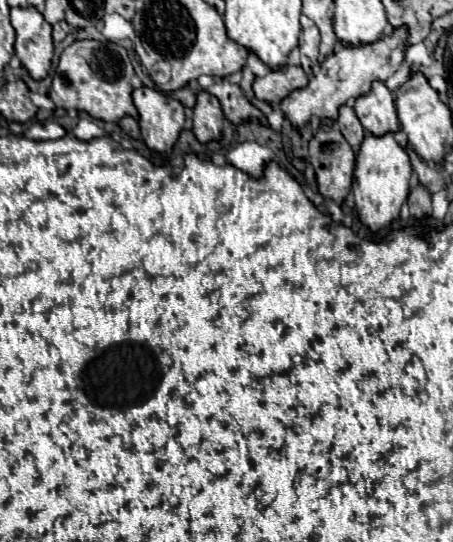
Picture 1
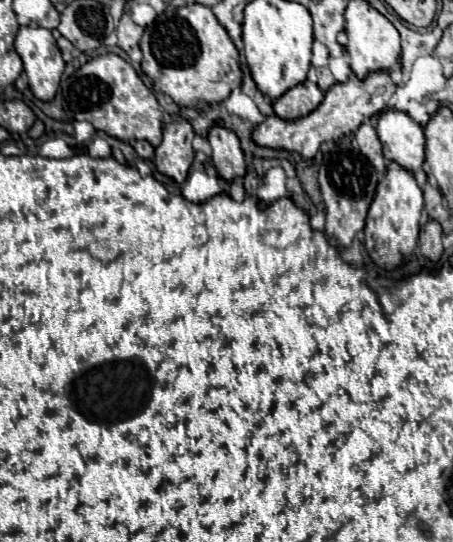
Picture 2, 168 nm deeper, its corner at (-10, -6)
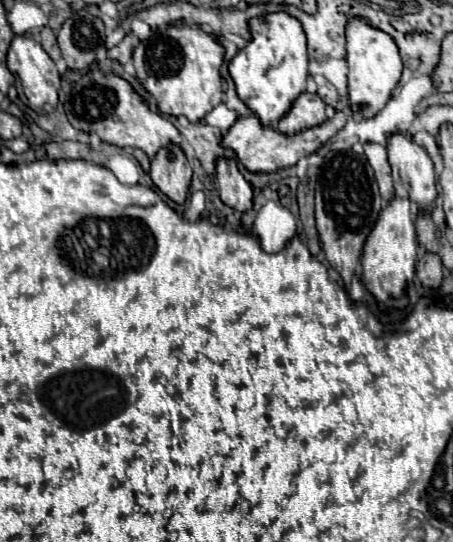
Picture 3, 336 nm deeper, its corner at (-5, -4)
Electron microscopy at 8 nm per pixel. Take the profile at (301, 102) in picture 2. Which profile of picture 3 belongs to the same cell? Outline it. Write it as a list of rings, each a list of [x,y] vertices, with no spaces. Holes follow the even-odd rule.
[[[303,93],[293,103],[291,111],[279,121],[277,131],[283,135],[295,135],[295,133],[301,133],[305,129],[317,127],[317,125],[327,121],[325,109],[327,109],[327,105],[323,103],[323,99],[319,95]]]

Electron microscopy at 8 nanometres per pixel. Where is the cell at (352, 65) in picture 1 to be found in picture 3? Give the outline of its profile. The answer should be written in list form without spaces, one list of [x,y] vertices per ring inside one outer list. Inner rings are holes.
[[[347,107],[345,111],[339,111],[335,113],[331,119],[327,119],[323,125],[319,127],[313,127],[313,129],[307,129],[303,133],[297,133],[297,135],[281,135],[279,131],[275,129],[265,129],[259,119],[255,115],[251,117],[245,117],[245,119],[237,119],[233,123],[233,127],[221,137],[221,147],[225,149],[231,149],[235,153],[235,159],[241,161],[241,165],[251,171],[251,173],[275,173],[279,169],[287,169],[287,167],[293,167],[299,159],[315,153],[327,139],[331,139],[345,123],[345,117],[351,115],[351,109]]]

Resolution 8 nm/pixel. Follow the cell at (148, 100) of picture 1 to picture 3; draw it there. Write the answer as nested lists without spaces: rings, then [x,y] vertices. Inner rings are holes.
[[[159,151],[151,161],[149,177],[177,205],[183,205],[187,201],[191,175],[191,165],[181,151],[175,151],[175,159],[169,159],[165,151]]]

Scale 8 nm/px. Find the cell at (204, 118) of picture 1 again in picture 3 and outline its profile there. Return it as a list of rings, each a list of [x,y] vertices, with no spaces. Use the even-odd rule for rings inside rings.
[[[219,159],[217,161],[217,187],[219,197],[225,205],[247,213],[253,207],[253,187],[239,173],[235,159]]]

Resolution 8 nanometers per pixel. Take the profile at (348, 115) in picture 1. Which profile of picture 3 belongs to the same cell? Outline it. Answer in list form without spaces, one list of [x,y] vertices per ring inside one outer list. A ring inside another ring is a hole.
[[[367,143],[365,155],[367,155],[369,165],[375,171],[375,179],[379,183],[381,197],[385,203],[389,203],[395,197],[395,189],[393,189],[393,179],[391,179],[391,165],[387,161],[387,149],[377,143]]]

